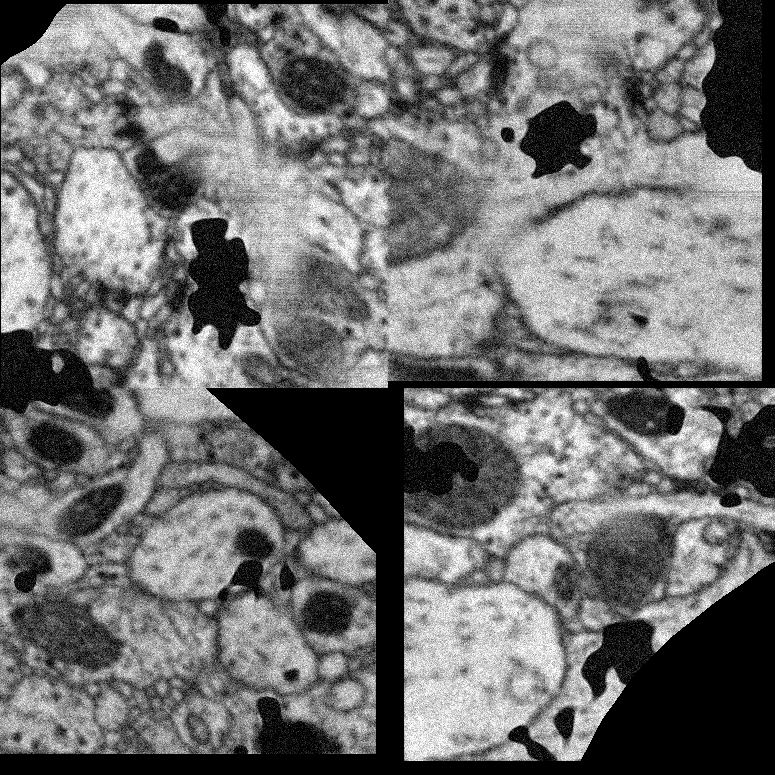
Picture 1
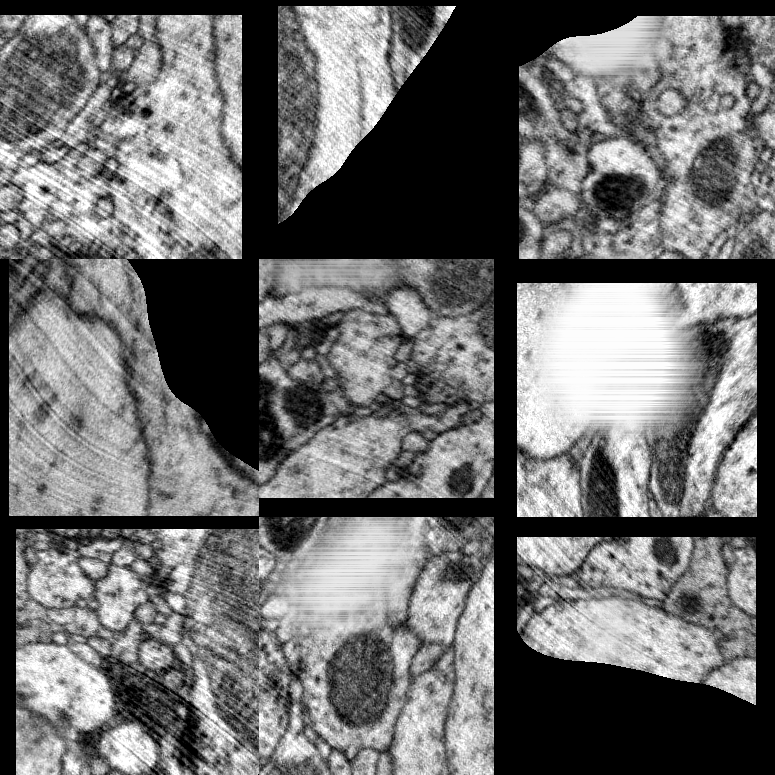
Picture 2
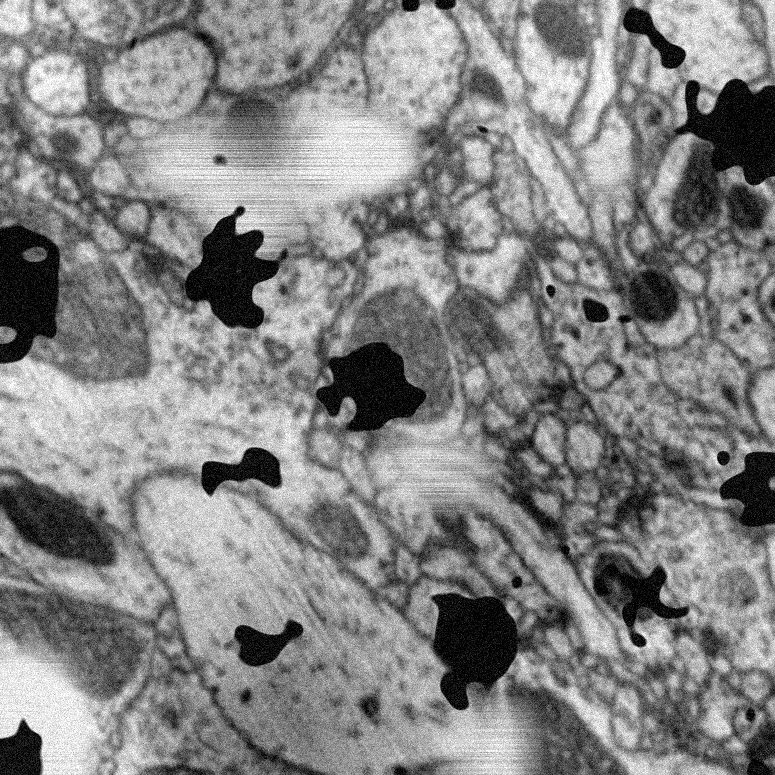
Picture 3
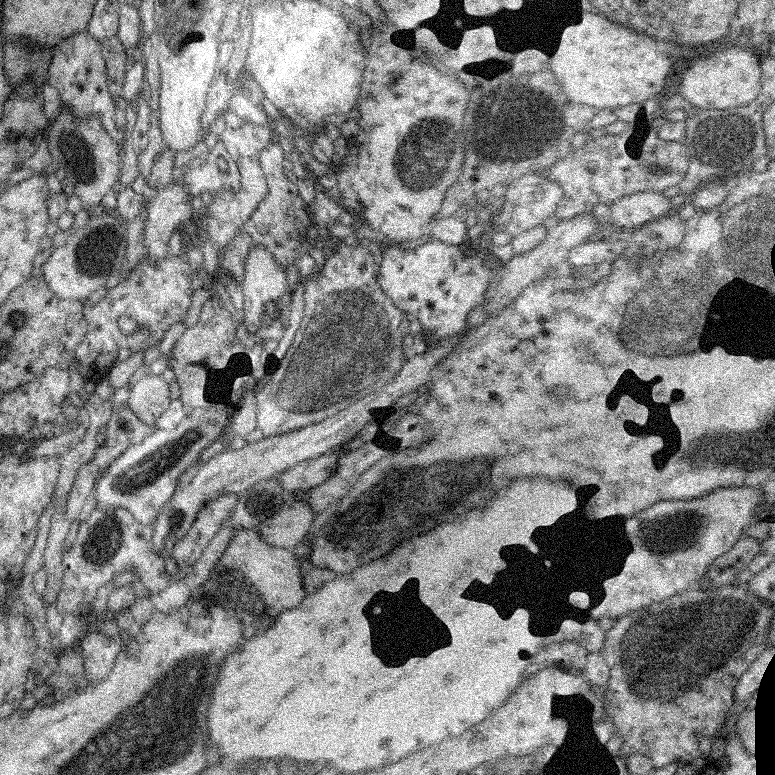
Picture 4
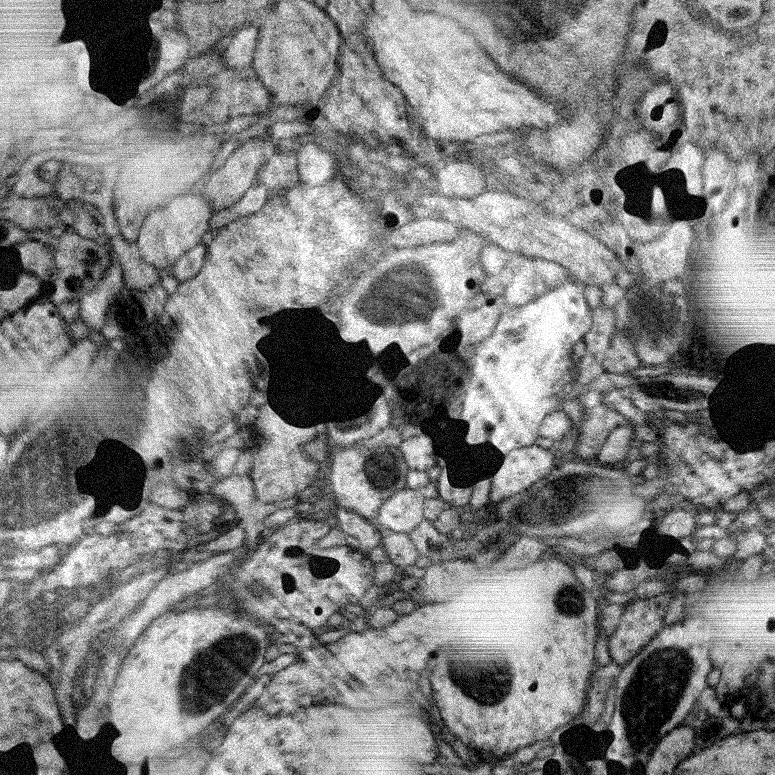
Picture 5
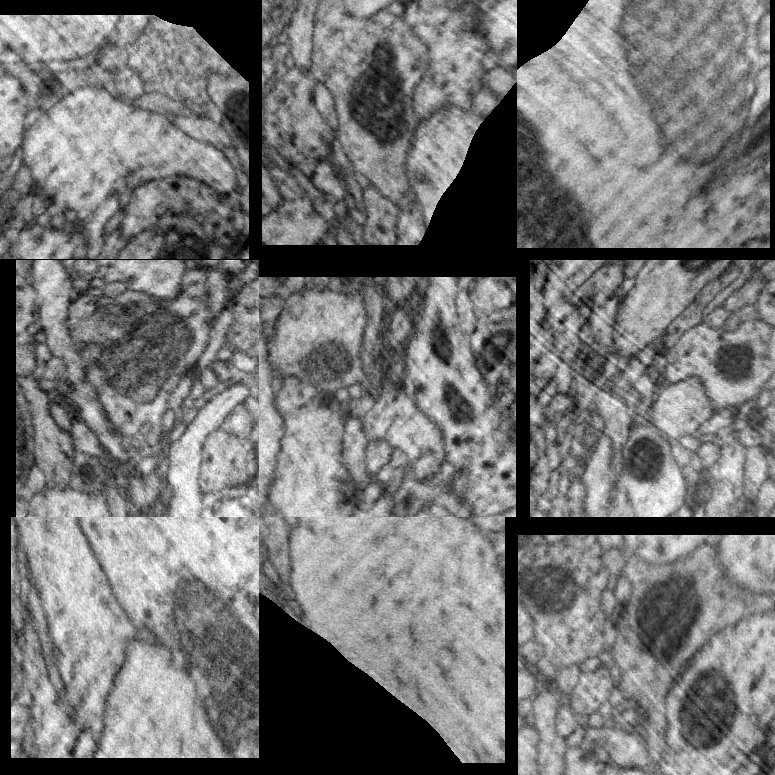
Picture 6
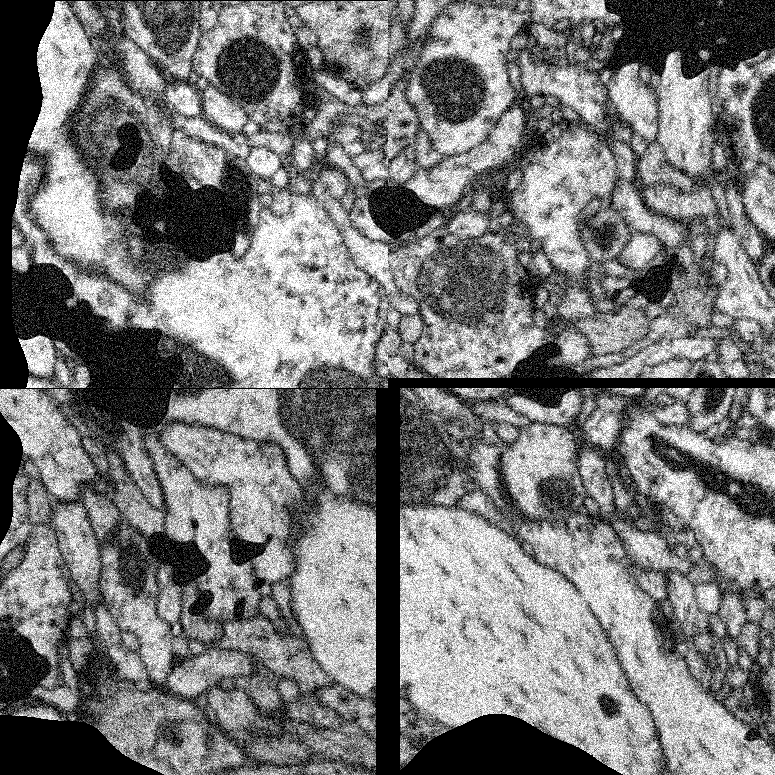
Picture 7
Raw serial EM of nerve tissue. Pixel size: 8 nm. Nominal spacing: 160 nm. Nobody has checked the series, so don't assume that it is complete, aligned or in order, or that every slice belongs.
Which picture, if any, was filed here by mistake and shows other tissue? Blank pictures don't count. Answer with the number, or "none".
5

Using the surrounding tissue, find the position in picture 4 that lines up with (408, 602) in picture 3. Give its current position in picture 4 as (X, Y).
(308, 586)

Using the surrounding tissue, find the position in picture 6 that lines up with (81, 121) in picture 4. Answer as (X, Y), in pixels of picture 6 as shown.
(728, 378)

